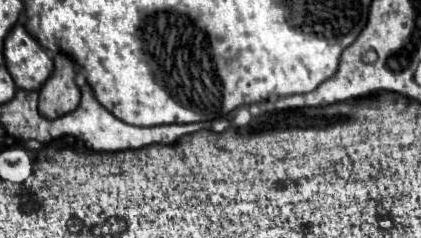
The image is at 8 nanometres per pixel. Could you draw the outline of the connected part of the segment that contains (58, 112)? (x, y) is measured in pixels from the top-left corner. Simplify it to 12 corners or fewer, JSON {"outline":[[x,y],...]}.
{"outline":[[68,55],[54,57],[54,73],[40,89],[38,109],[58,119],[80,103]]}

